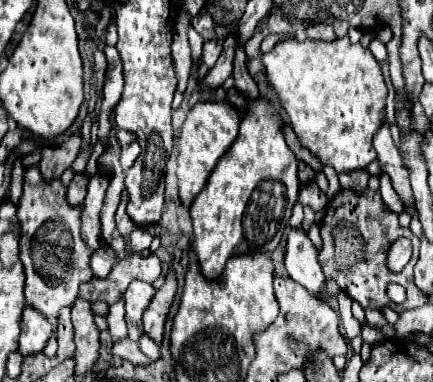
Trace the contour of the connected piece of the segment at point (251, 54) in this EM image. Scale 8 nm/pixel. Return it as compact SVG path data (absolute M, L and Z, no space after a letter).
M258 33L258 37L250 37L248 41L246 41L246 45L244 45L244 49L246 49L246 57L248 59L254 59L254 57L258 57L260 55L260 43L262 43L262 33Z

